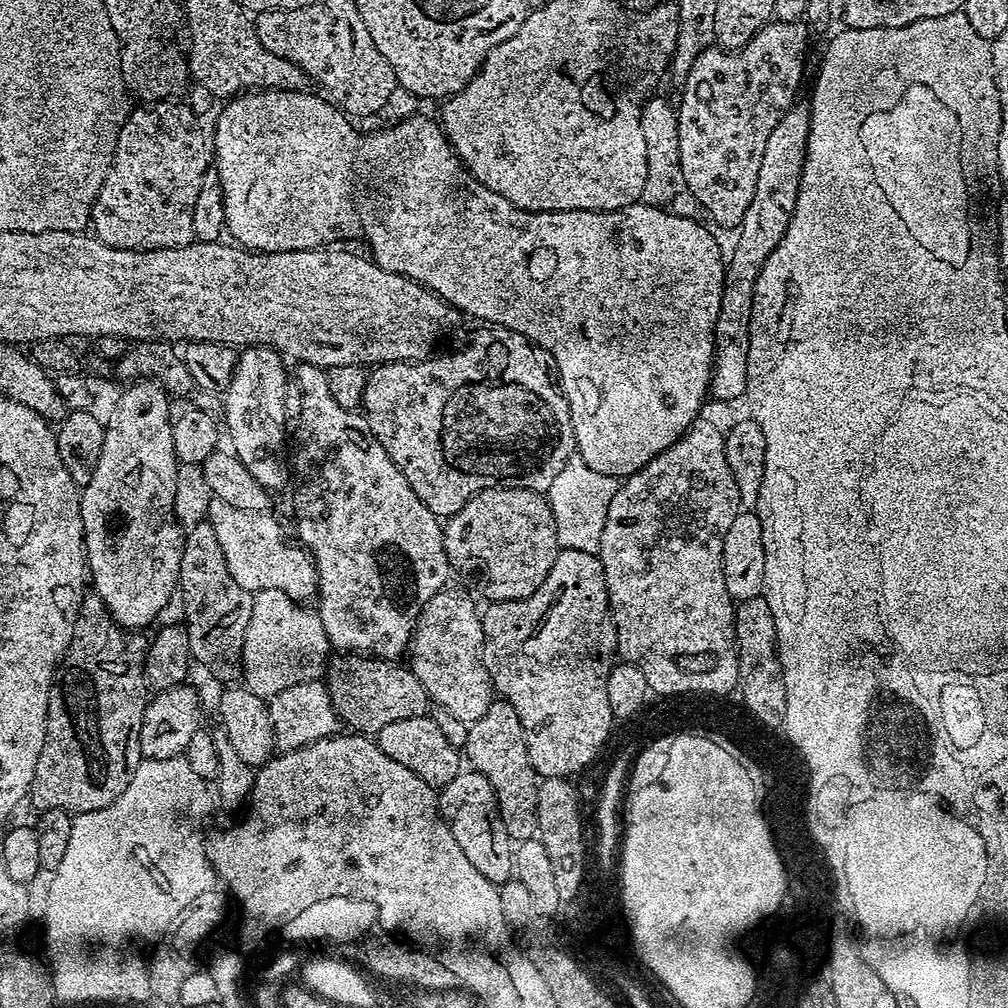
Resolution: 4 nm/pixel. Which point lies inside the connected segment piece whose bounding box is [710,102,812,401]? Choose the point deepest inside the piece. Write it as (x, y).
(766, 221)

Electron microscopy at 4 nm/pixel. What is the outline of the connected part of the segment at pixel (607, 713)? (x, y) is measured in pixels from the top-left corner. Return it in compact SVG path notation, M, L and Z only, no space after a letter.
M561 548L558 558L554 558L554 566L550 566L550 574L524 600L497 600L487 605L488 609L483 609L482 619L484 622L484 654L488 665L488 672L492 676L493 689L503 699L508 701L514 710L518 710L518 718L524 727L526 734L526 750L530 754L530 762L534 766L537 777L547 778L558 776L561 778L575 777L575 772L580 772L596 755L600 752L600 747L608 740L608 735L612 732L614 717L610 710L610 698L606 698L606 682L610 678L610 670L617 659L616 650L616 628L612 625L612 612L608 608L608 591L604 581L604 568L600 564L599 555L582 550L570 550Z

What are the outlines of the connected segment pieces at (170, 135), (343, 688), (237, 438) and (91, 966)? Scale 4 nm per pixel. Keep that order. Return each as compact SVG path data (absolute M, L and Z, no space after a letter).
M160 102L155 106L136 106L129 111L124 119L122 130L118 134L116 149L112 155L112 165L108 167L106 178L98 190L98 198L92 207L90 221L91 231L97 240L101 240L106 246L114 246L118 250L134 250L135 252L149 252L150 250L162 250L163 248L181 248L193 243L193 215L194 202L197 201L198 190L202 187L203 176L210 169L210 144L206 139L206 132L200 129L201 121L184 102Z
M340 654L327 665L326 683L341 721L355 733L375 736L390 722L398 718L418 718L429 715L428 692L418 682L411 667L400 665L396 660L363 654Z
M248 346L243 349L237 355L236 358L236 373L234 378L230 382L227 392L223 393L222 400L224 400L224 420L223 423L226 425L226 436L232 439L232 445L230 445L231 451L235 454L237 458L242 462L242 466L246 466L246 470L250 470L250 474L254 474L254 478L258 478L258 482L263 488L269 490L275 490L275 488L280 488L284 483L289 483L290 480L290 460L284 457L284 419L288 416L288 380L290 384L290 372L284 369L284 364L286 364L285 357L281 356L275 348L270 348L267 346Z
M184 755L175 756L174 758L162 758L161 760L141 759L139 766L137 766L134 770L130 786L126 786L126 790L122 790L120 797L117 798L110 807L103 808L97 812L81 812L75 817L75 819L73 819L72 829L70 830L70 843L66 845L66 854L63 856L62 862L60 862L55 870L51 873L52 881L50 881L48 884L48 905L46 905L44 908L44 944L46 947L48 947L49 958L52 959L52 964L50 963L50 975L52 978L52 991L57 1001L69 1000L69 1002L72 1004L84 1004L87 1002L87 1000L144 1000L146 998L149 999L149 997L152 996L146 956L143 956L143 954L140 952L124 952L123 944L126 943L127 940L158 939L159 936L167 930L167 928L169 931L170 925L177 919L177 917L179 917L182 909L188 905L190 898L198 898L198 894L202 894L202 890L210 890L211 888L217 887L218 877L215 870L212 869L212 863L206 854L206 846L204 845L206 836L203 831L200 833L200 823L203 822L204 816L202 813L200 813L199 800L204 796L204 788L206 788L206 781L202 778L198 778L198 774L194 774L194 770L190 770L190 762Z

